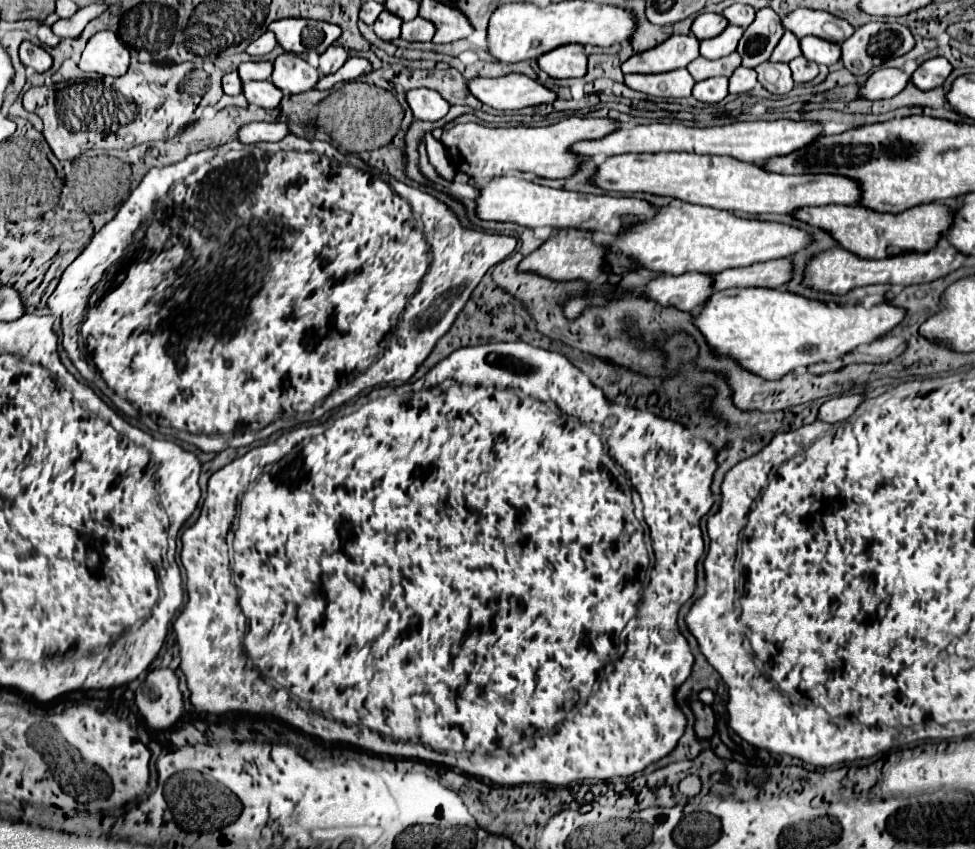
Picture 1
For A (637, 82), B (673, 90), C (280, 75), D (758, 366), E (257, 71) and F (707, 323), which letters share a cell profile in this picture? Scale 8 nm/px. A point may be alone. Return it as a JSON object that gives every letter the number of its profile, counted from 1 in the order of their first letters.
{"A":1,"B":1,"C":2,"D":3,"E":4,"F":3}

